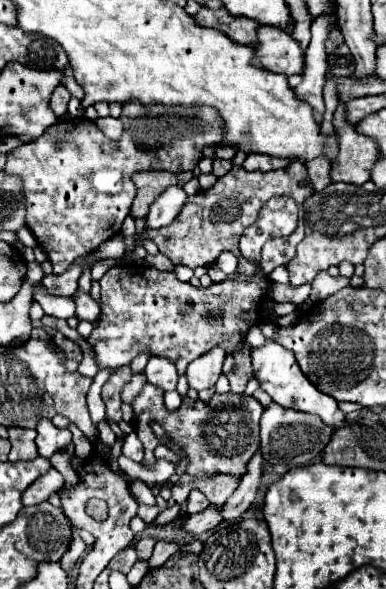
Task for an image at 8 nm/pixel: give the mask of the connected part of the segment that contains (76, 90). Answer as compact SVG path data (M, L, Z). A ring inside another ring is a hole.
M70 66L66 68L64 78L66 78L66 82L62 82L62 84L68 88L68 92L70 92L71 96L82 100L82 98L84 98L84 90L82 90L82 86L74 80L74 74L72 74L72 68L70 68Z

